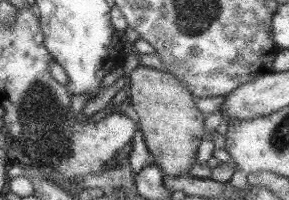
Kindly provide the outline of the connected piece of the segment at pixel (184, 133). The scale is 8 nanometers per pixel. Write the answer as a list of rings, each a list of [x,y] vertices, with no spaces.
[[[140,64],[128,76],[125,89],[138,115],[138,126],[152,161],[166,176],[186,175],[192,164],[196,163],[196,149],[202,138],[202,114],[194,108],[195,101],[190,92],[184,90],[171,73]]]

